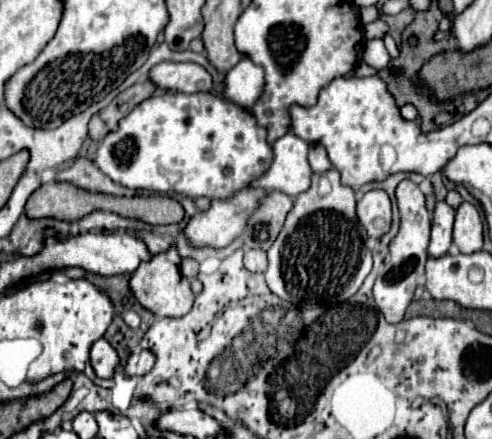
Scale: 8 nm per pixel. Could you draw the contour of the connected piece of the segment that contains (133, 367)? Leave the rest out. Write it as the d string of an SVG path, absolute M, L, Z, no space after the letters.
M139 351L139 353L133 353L129 359L127 359L127 365L125 365L125 373L127 377L141 377L145 375L155 363L155 355L151 351Z

